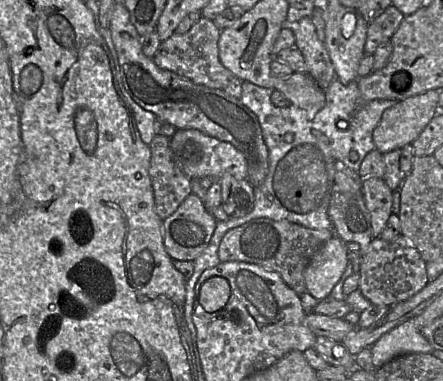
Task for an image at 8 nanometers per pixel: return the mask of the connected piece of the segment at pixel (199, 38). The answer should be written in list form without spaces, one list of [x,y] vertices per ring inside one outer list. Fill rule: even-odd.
[[[202,16],[187,32],[182,34],[174,32],[161,42],[152,59],[158,67],[173,71],[195,84],[213,89],[224,89],[237,77],[220,61],[218,47],[220,33],[220,28],[213,20]]]

